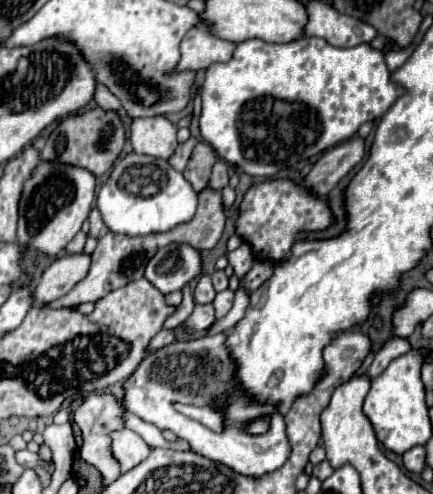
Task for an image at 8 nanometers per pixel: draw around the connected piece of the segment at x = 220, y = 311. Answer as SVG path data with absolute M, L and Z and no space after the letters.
M223 290L223 292L219 292L215 296L215 300L213 300L215 318L223 318L231 310L231 306L233 306L233 294L235 294L233 290Z

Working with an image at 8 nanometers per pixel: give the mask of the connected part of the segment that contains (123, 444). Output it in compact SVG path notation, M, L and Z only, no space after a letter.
M129 428L113 430L109 432L109 438L111 438L111 454L121 466L121 474L129 472L151 454L151 446Z

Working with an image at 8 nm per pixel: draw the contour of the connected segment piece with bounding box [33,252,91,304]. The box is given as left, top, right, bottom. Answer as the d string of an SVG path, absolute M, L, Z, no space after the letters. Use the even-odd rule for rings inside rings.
M85 252L69 254L63 258L57 258L41 276L39 284L35 286L35 302L47 304L55 298L61 298L73 290L75 284L79 284L87 272L89 272L91 256Z

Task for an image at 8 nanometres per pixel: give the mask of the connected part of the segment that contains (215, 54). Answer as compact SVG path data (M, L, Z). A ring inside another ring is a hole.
M207 26L191 28L181 42L181 60L175 72L203 70L213 62L227 62L233 54L235 44L215 38Z

